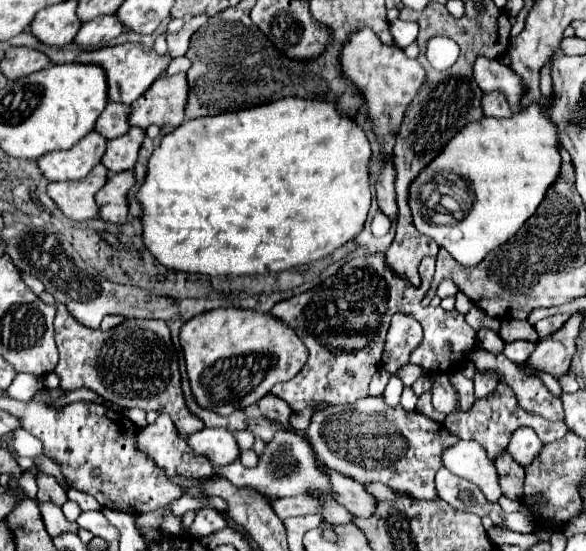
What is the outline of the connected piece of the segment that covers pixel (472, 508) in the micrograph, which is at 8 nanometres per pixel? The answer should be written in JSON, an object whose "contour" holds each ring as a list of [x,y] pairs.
{"contour":[[[446,467],[438,469],[436,473],[436,491],[438,497],[444,499],[454,509],[460,509],[464,513],[476,513],[478,517],[488,515],[496,525],[502,525],[504,521],[504,511],[500,509],[498,503],[490,503],[484,497],[484,493],[476,489],[476,485],[464,481],[462,477],[456,477]]]}

